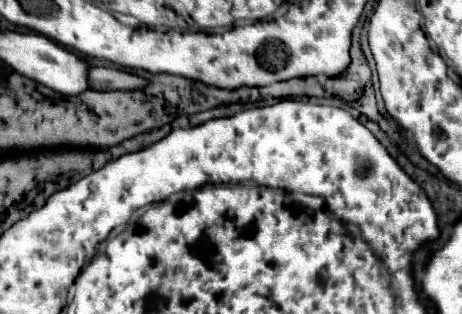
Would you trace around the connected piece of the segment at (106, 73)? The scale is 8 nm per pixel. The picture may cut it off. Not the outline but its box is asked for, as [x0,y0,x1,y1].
[88,68,146,90]

